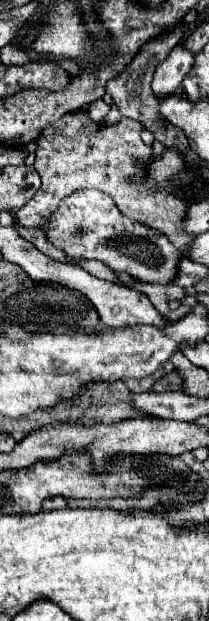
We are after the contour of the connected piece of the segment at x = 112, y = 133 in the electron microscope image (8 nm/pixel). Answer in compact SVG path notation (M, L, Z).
M86 109L66 113L54 125L52 135L40 135L36 143L34 169L38 171L42 185L38 193L16 211L16 221L22 223L22 227L36 227L44 223L58 209L58 205L70 197L70 193L98 189L114 199L122 215L158 229L176 249L182 251L192 241L192 237L182 233L186 203L174 193L148 187L144 165L152 159L152 147L142 143L142 129L142 123L134 119L118 121L116 125L100 125L88 117Z

